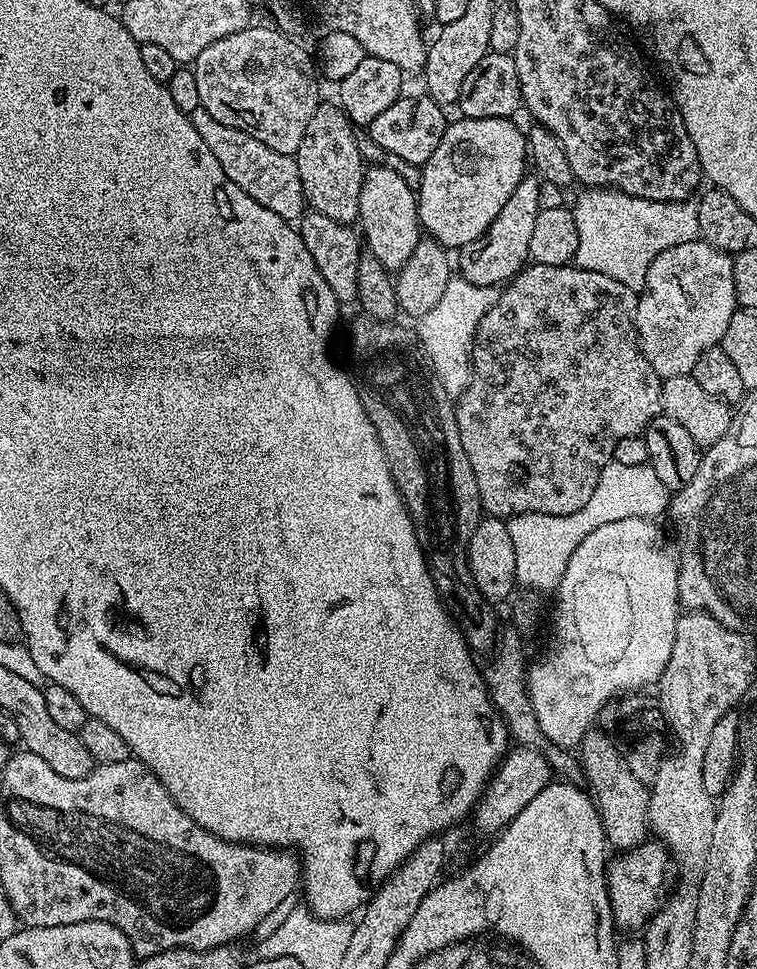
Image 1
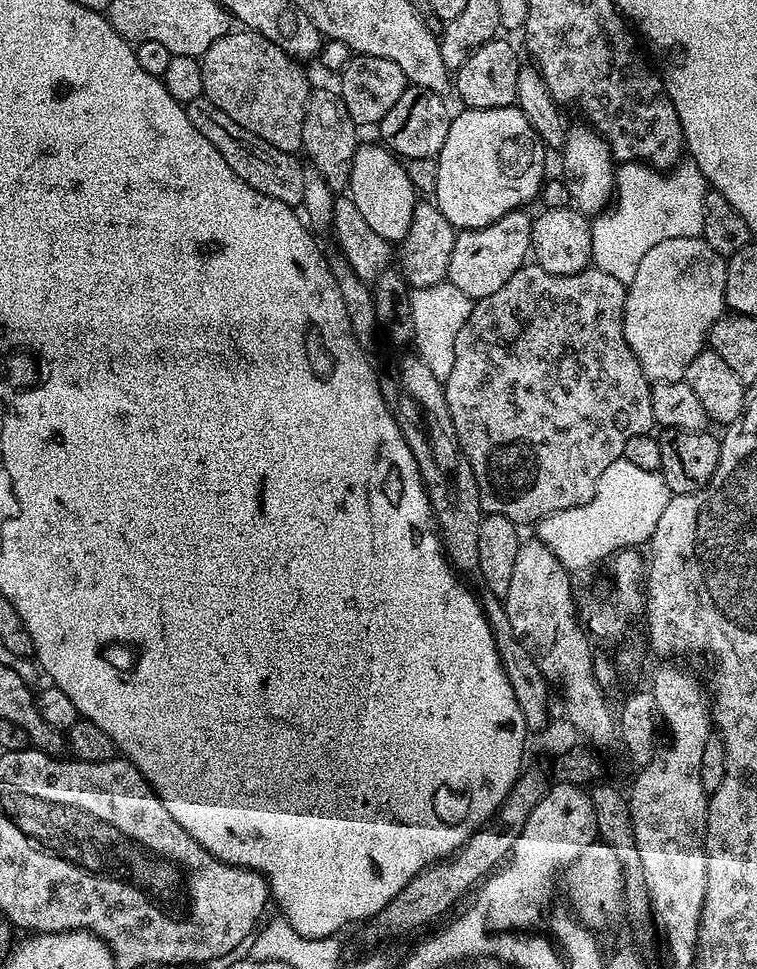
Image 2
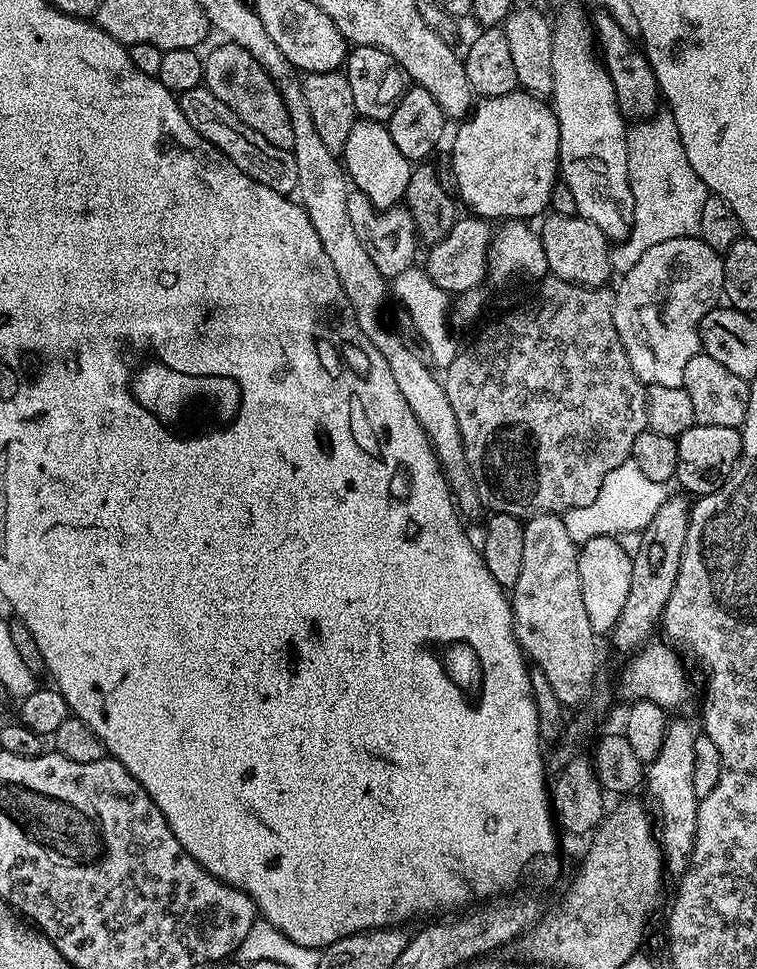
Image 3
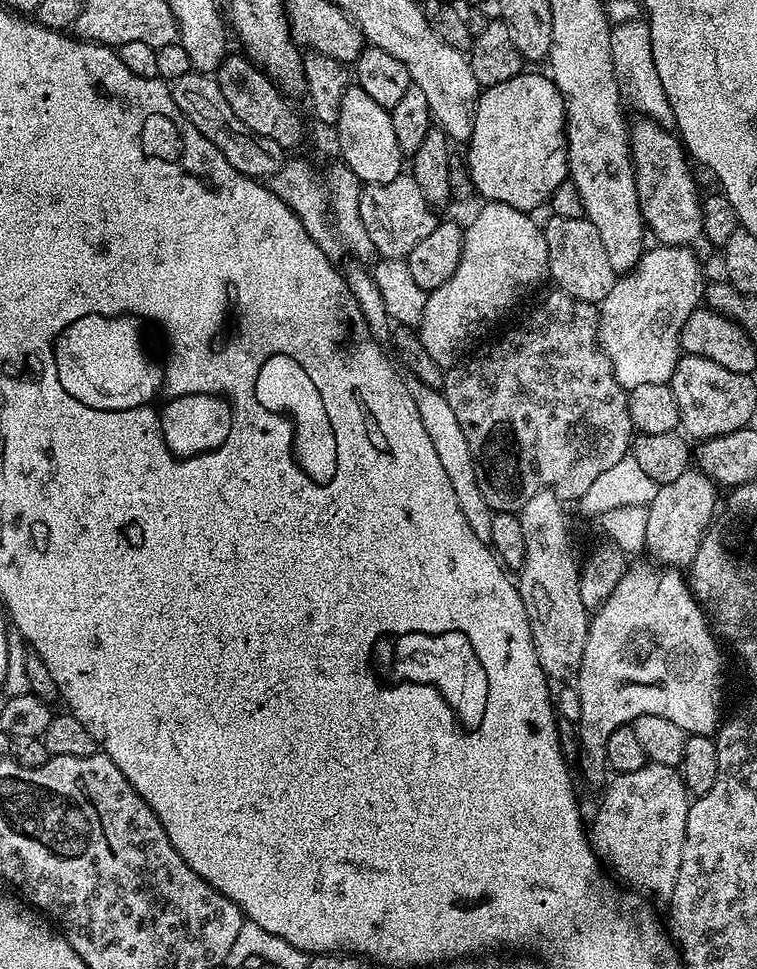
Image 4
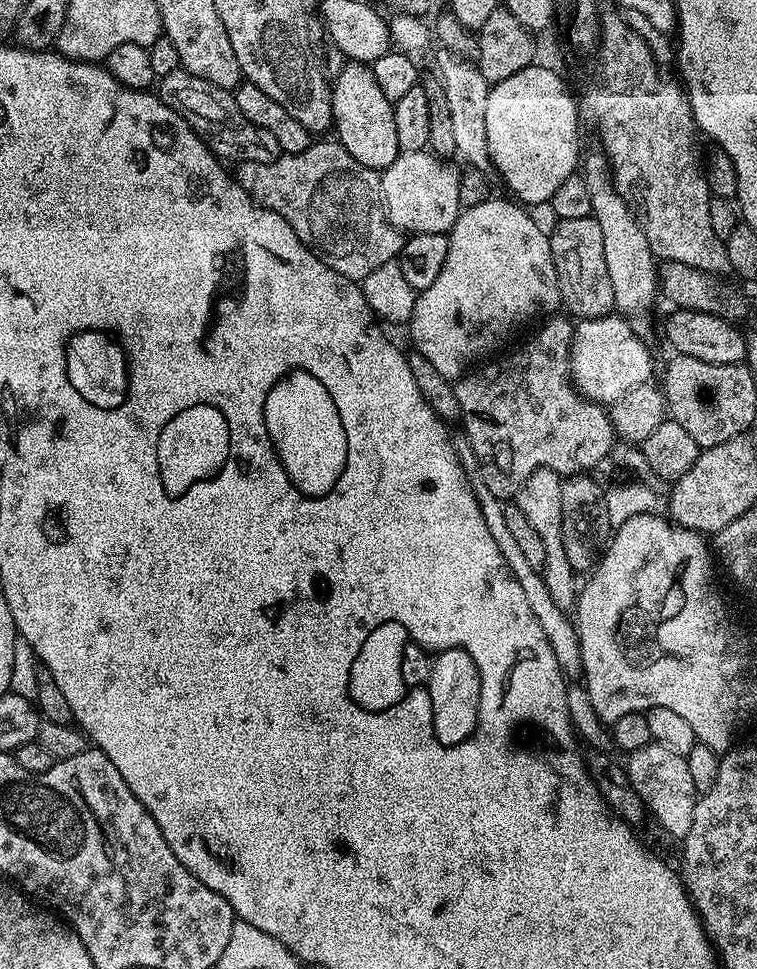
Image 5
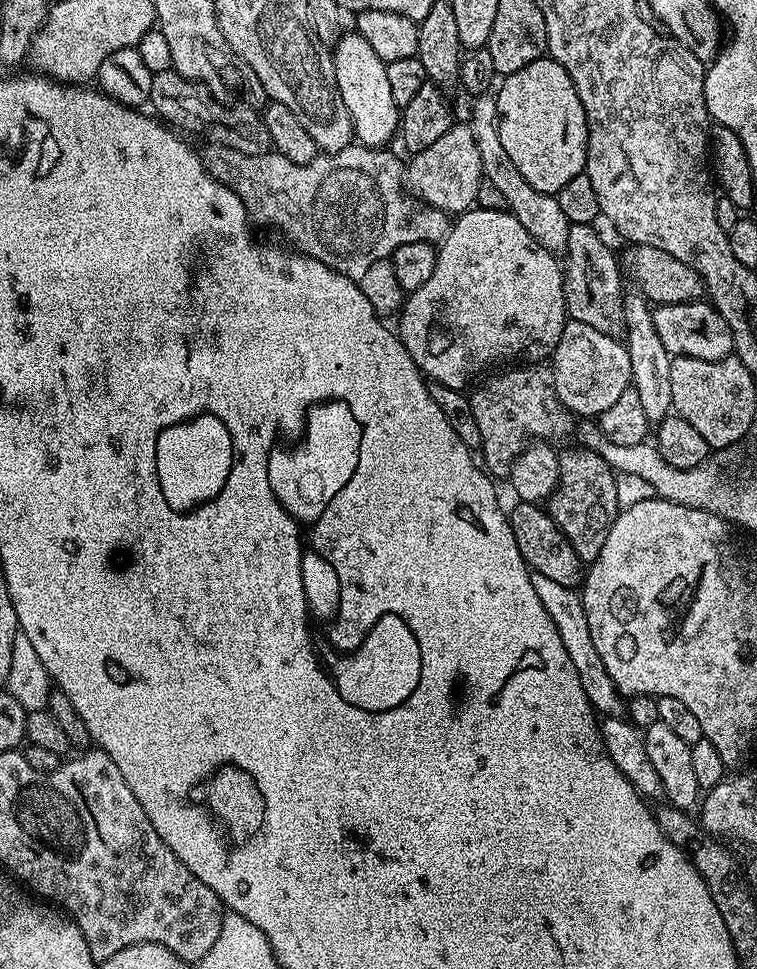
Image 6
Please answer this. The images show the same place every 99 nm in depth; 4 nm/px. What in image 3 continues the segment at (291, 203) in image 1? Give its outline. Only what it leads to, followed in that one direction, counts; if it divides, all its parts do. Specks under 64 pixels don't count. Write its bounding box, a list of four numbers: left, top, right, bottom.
[178,87,298,194]

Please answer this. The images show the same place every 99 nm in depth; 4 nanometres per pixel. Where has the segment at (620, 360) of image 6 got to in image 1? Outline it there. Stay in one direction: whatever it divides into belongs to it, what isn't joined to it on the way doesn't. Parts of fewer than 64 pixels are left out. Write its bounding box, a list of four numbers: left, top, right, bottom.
[636,239,738,377]

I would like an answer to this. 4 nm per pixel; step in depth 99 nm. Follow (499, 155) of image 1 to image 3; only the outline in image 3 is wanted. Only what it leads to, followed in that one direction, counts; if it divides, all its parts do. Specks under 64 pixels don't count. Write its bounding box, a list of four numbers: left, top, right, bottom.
[452,90,560,222]

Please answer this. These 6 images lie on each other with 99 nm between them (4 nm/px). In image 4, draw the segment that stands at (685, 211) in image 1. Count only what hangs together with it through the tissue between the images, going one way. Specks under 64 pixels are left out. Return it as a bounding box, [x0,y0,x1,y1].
[610,19,672,122]

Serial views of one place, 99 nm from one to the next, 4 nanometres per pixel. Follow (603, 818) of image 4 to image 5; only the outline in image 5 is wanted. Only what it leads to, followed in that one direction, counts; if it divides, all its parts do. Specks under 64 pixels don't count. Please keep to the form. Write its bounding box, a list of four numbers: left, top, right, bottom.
[624,741,699,840]

